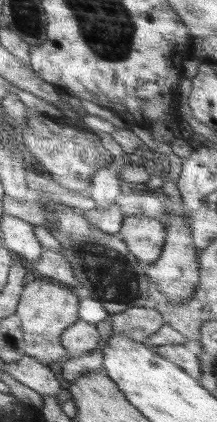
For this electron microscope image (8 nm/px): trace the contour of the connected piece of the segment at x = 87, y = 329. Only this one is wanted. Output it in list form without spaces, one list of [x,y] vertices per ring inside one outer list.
[[[79,319],[61,333],[59,341],[65,348],[67,357],[73,359],[95,350],[100,339],[96,324]]]

